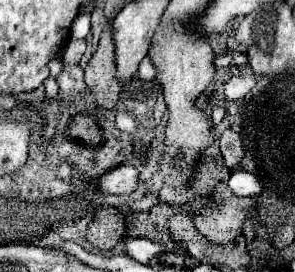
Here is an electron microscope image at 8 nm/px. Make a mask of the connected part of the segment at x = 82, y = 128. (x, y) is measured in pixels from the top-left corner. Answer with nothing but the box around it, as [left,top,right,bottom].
[68,114,102,146]

